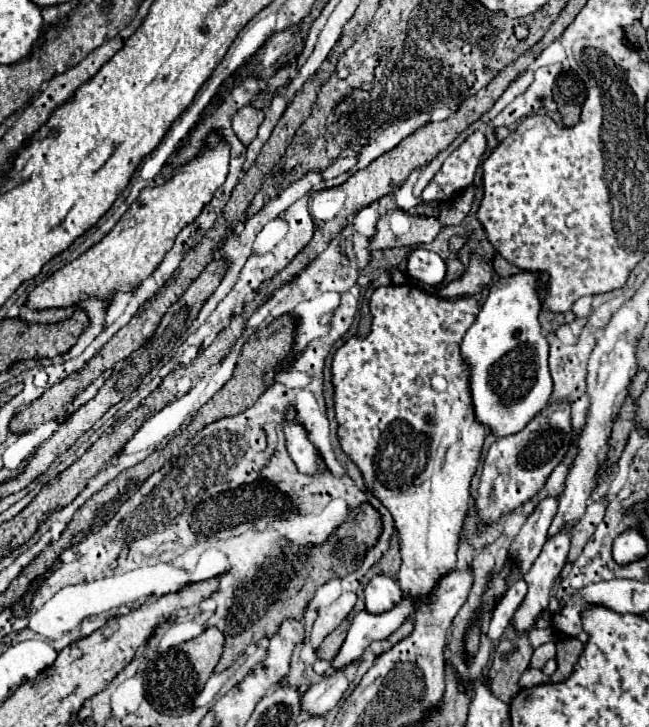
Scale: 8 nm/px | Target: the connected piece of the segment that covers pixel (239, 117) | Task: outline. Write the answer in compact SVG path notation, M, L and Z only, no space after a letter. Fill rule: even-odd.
M245 105L233 115L231 125L233 125L235 135L243 141L243 145L249 145L251 139L257 135L261 121L263 121L263 111L253 105Z

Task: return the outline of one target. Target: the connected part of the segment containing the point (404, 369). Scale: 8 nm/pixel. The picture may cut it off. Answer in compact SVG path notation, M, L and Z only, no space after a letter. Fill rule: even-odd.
M383 285L377 287L371 295L371 313L373 313L373 327L371 333L365 339L349 339L341 349L337 349L333 357L333 385L335 385L335 413L337 413L337 423L339 423L339 441L343 451L357 463L357 467L363 473L365 487L373 491L375 497L383 501L383 505L391 511L395 519L395 527L401 537L401 557L403 565L399 571L399 587L403 595L411 595L415 599L415 611L425 603L435 587L439 585L439 579L447 575L447 571L455 569L455 559L457 559L457 547L459 547L459 531L463 525L463 519L467 515L467 509L471 505L471 495L469 495L469 483L471 477L477 471L479 459L481 459L481 447L485 441L485 427L475 419L473 403L471 403L471 387L469 387L469 367L465 359L461 357L461 341L467 329L471 327L471 321L475 321L479 313L479 303L475 297L459 297L459 299L443 299L429 295L417 287L411 285Z

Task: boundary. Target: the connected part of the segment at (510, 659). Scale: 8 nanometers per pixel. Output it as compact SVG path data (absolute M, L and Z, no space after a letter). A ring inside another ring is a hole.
M527 633L517 635L515 639L503 639L493 655L493 663L489 675L493 679L491 691L503 703L509 703L519 693L519 679L523 671L529 667L533 647L529 645Z

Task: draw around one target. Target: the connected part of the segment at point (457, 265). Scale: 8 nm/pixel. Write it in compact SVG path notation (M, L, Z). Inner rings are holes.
M447 261L447 277L445 277L445 283L451 283L453 279L459 279L461 275L463 275L461 261Z

